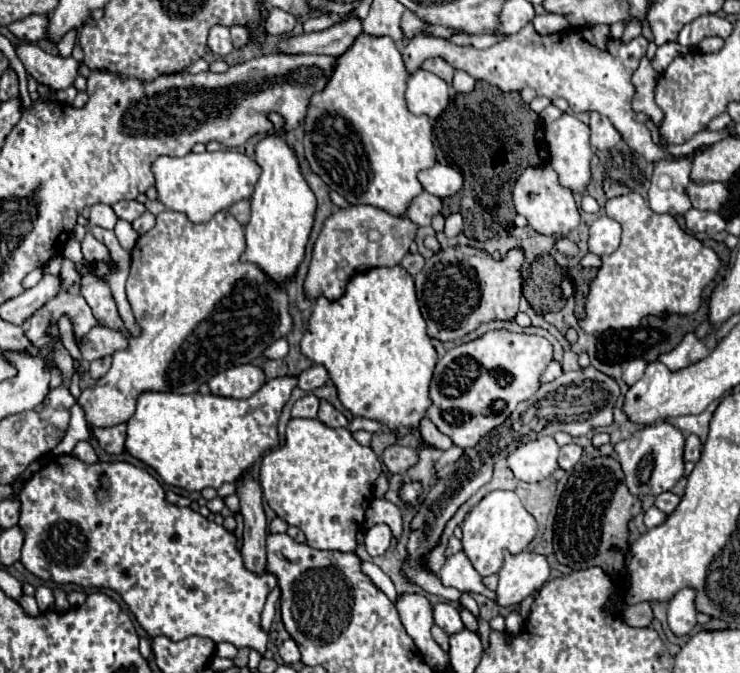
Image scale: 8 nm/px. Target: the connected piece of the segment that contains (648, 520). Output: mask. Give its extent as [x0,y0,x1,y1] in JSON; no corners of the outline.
[645,507,667,529]

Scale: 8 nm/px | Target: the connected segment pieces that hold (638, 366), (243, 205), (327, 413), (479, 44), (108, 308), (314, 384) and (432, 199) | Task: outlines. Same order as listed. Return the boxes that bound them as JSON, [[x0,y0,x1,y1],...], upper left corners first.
[[623,359,647,385],[229,199,249,227],[317,401,349,429],[449,35,503,49],[75,259,123,329],[297,365,329,393],[407,193,443,227]]

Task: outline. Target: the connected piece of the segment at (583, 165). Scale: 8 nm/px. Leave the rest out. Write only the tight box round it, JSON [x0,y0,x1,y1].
[545,113,593,193]

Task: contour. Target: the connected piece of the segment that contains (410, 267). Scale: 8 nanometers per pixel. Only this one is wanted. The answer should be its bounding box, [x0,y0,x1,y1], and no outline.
[401,253,425,275]

